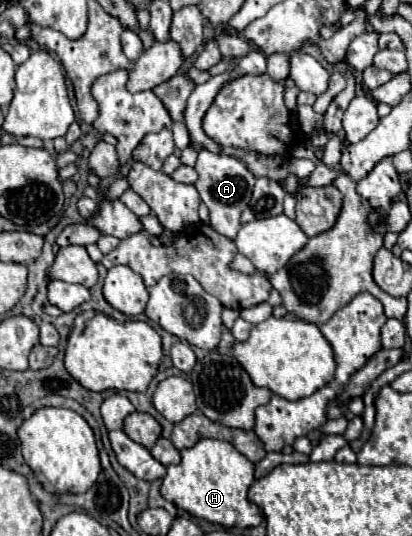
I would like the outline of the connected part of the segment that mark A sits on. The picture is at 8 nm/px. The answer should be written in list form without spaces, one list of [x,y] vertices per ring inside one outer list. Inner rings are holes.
[[[202,149],[198,153],[196,171],[198,171],[198,181],[194,185],[200,193],[202,203],[210,211],[212,229],[234,239],[240,229],[240,215],[248,207],[248,201],[252,197],[252,189],[254,189],[254,181],[256,181],[254,175],[248,171],[248,167],[242,161],[238,161],[234,157],[226,157],[222,153],[212,153],[208,149]]]

